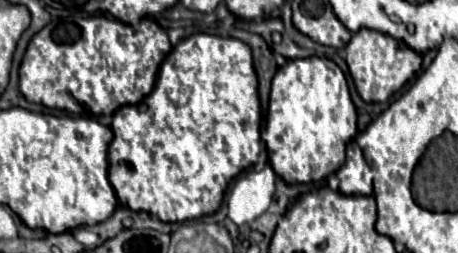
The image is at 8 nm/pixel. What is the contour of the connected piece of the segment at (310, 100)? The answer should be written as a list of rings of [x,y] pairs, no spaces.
[[[306,57],[306,59],[290,59],[272,79],[270,107],[266,117],[266,149],[270,157],[270,165],[278,177],[286,183],[308,183],[308,167],[312,169],[312,179],[320,181],[342,167],[346,161],[346,145],[358,132],[357,109],[350,99],[348,83],[342,69],[328,57]]]

